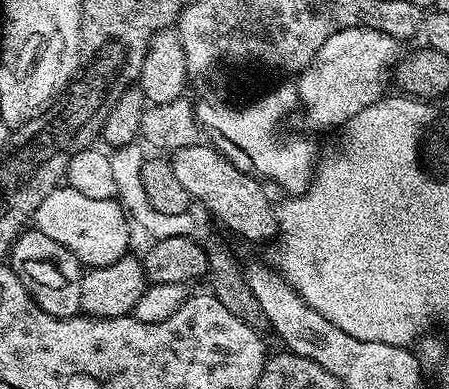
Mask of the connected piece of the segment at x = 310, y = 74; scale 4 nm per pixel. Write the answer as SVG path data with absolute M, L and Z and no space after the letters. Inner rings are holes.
M350 27L346 31L338 31L318 47L314 59L299 74L295 82L296 95L299 108L304 108L304 121L312 129L332 129L343 127L348 124L349 119L358 115L366 107L370 107L375 101L385 96L384 84L389 84L388 65L395 66L401 60L401 42L395 41L390 35L386 35L377 29L366 27Z

